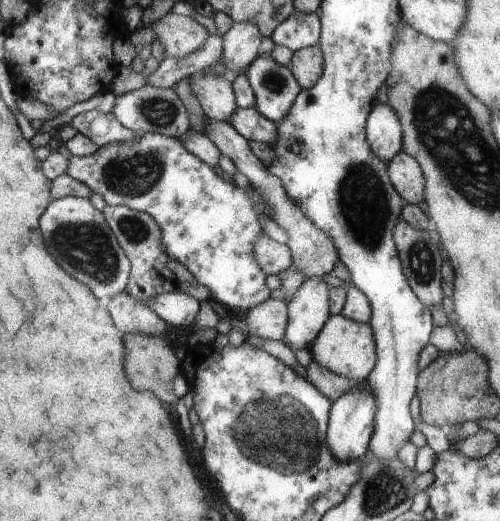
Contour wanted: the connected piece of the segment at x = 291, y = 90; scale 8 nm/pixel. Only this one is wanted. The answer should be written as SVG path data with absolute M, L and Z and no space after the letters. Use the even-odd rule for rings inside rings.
M264 54L257 56L253 63L244 71L244 74L253 88L257 111L263 117L275 123L283 121L289 115L293 103L303 91L290 66L277 64L271 56L265 57Z

